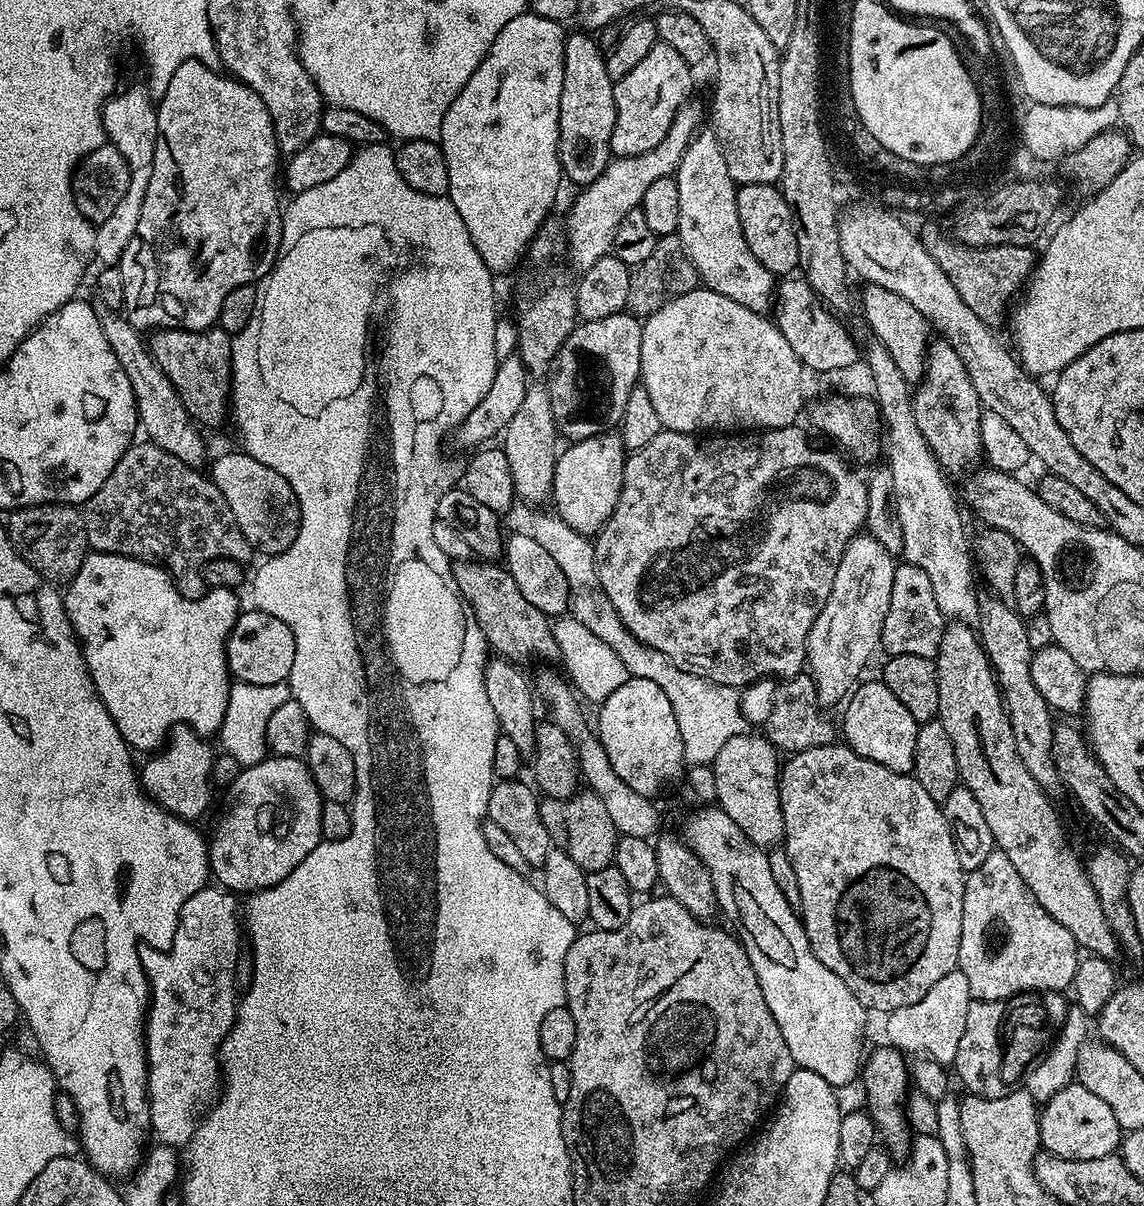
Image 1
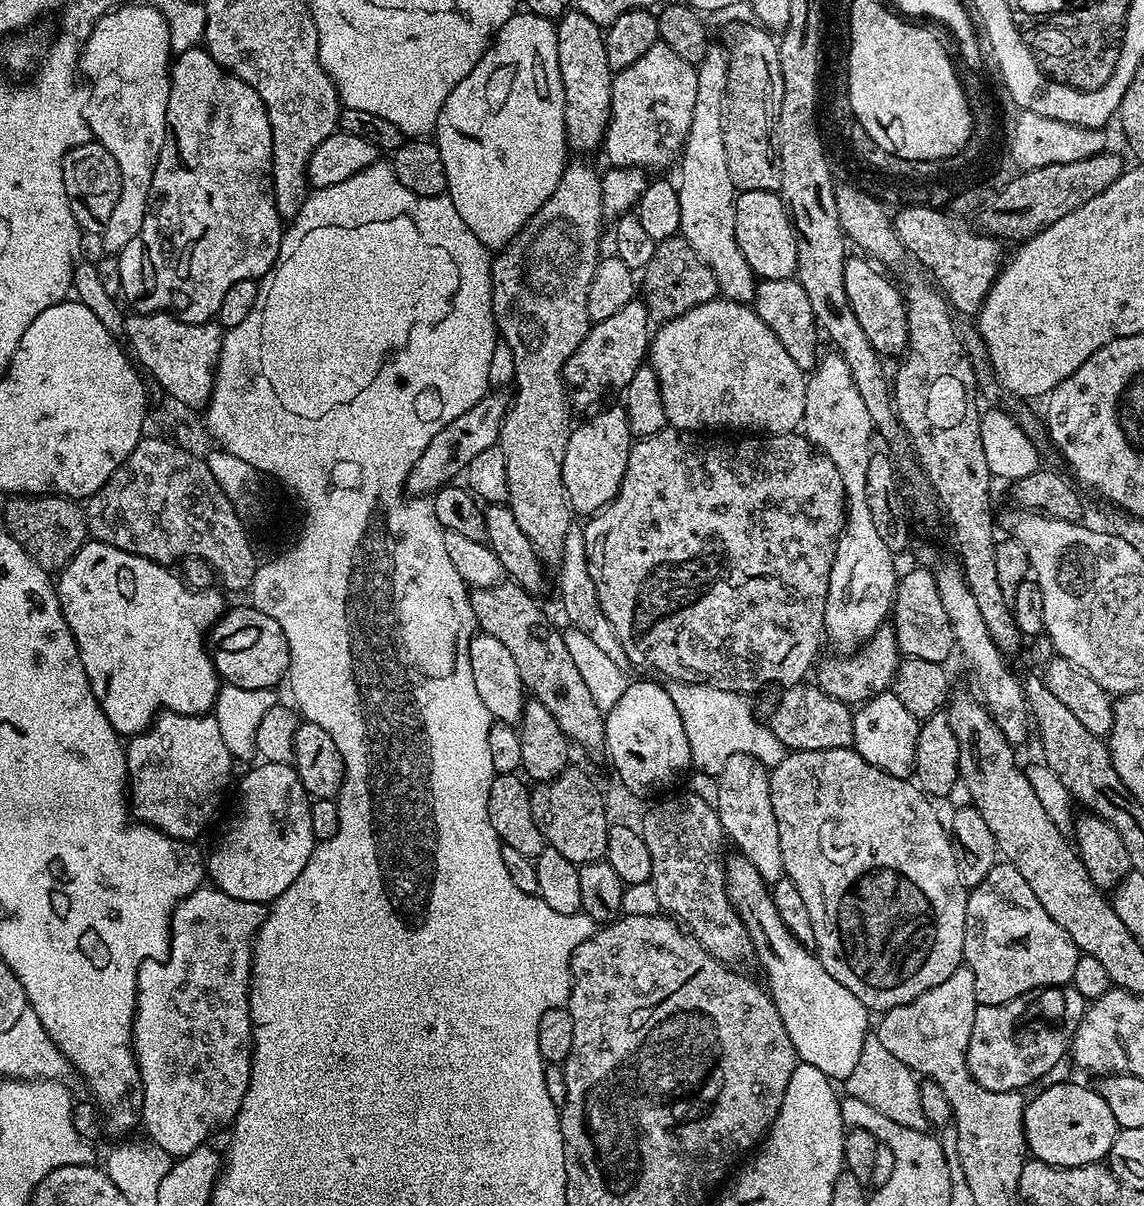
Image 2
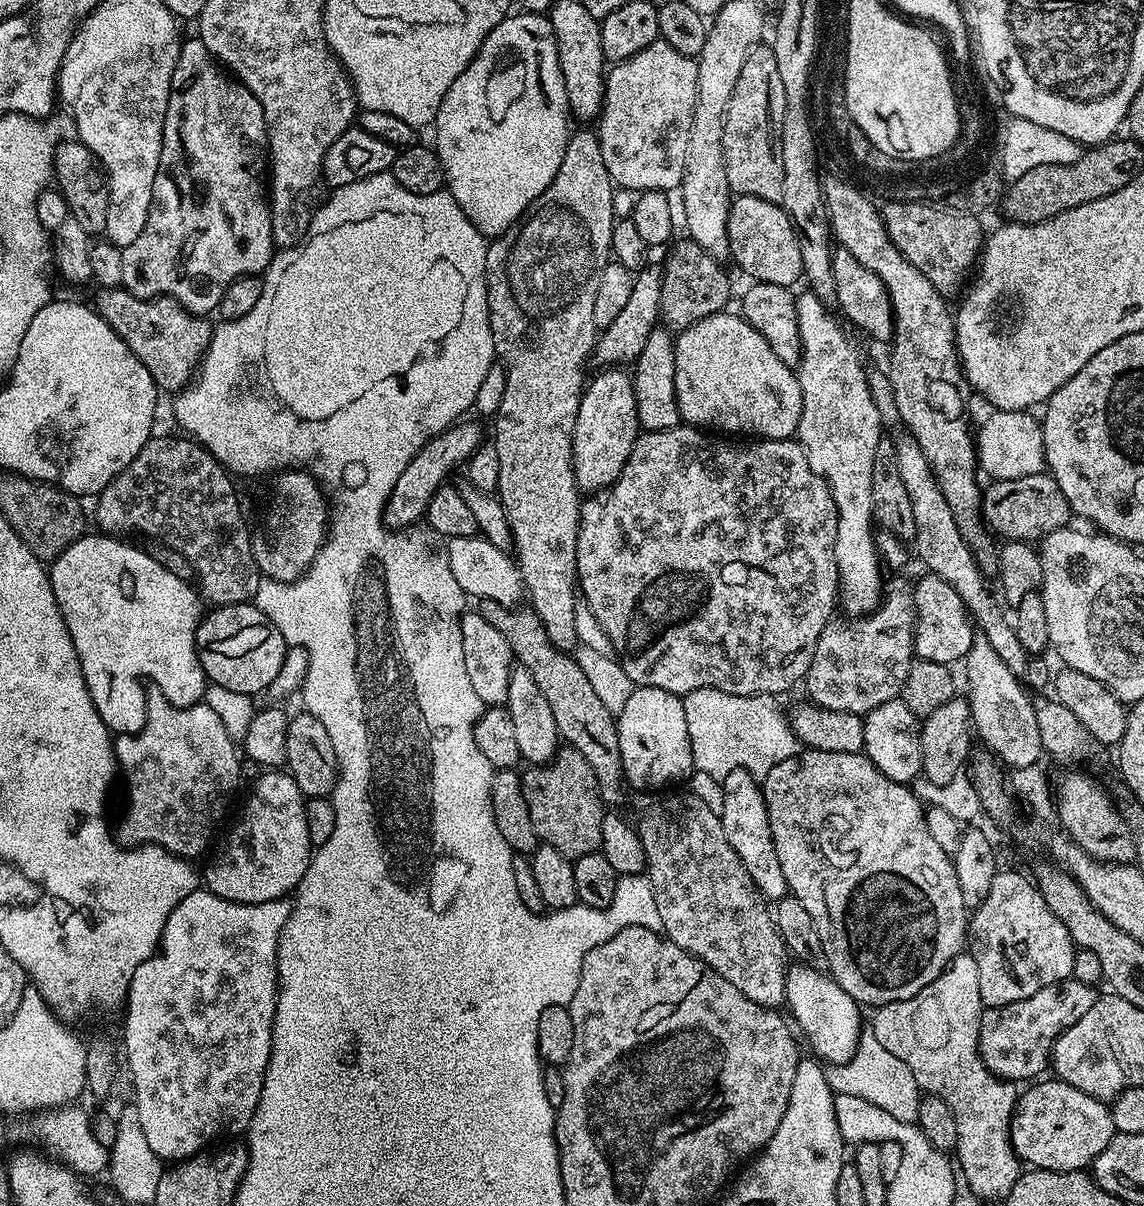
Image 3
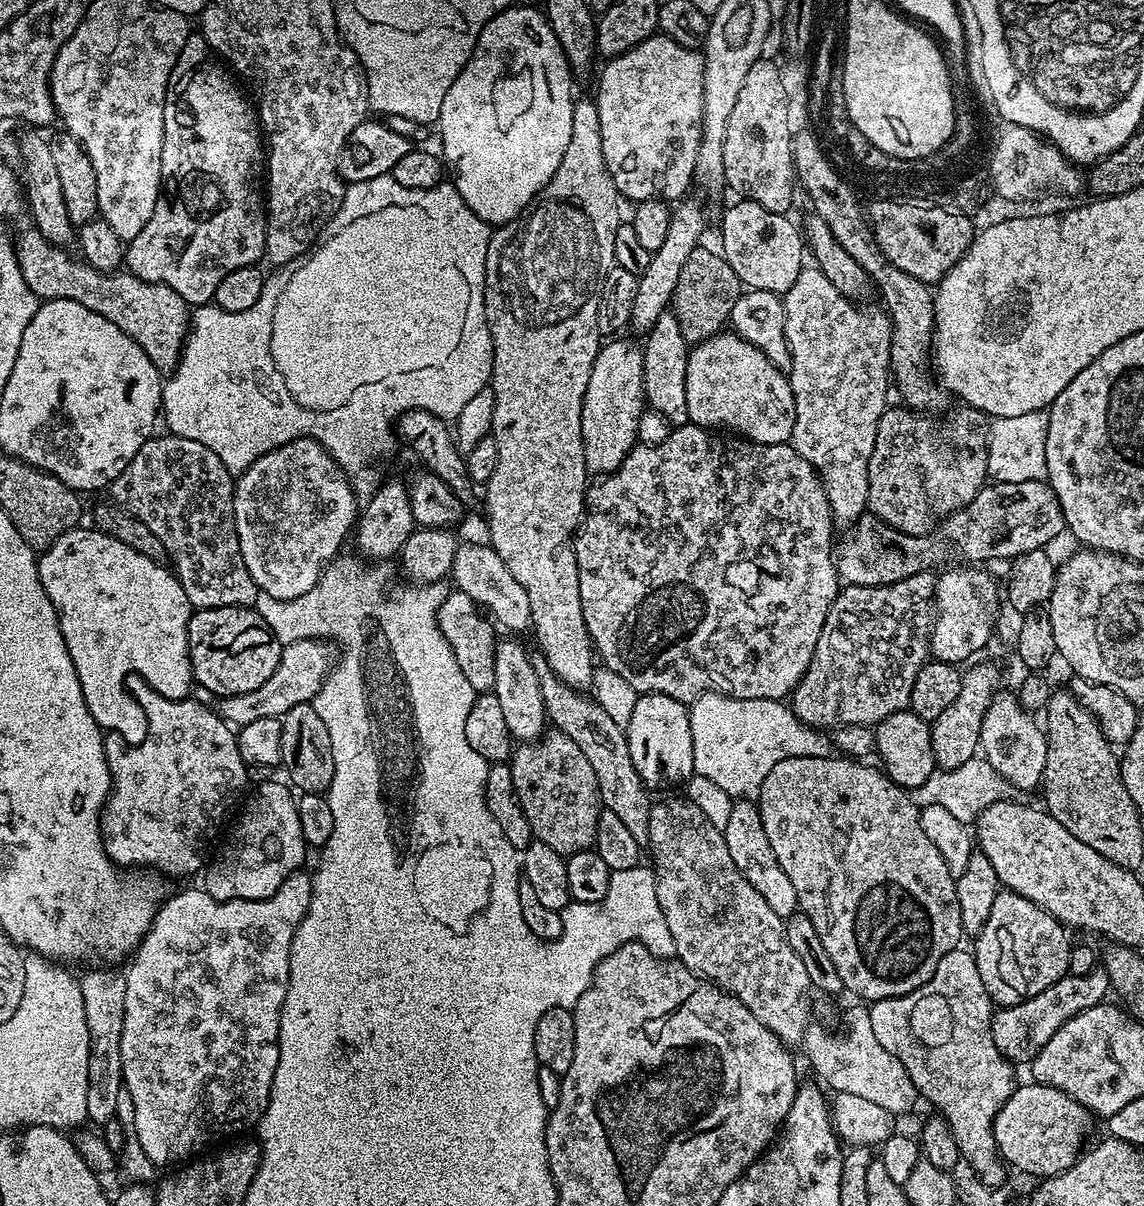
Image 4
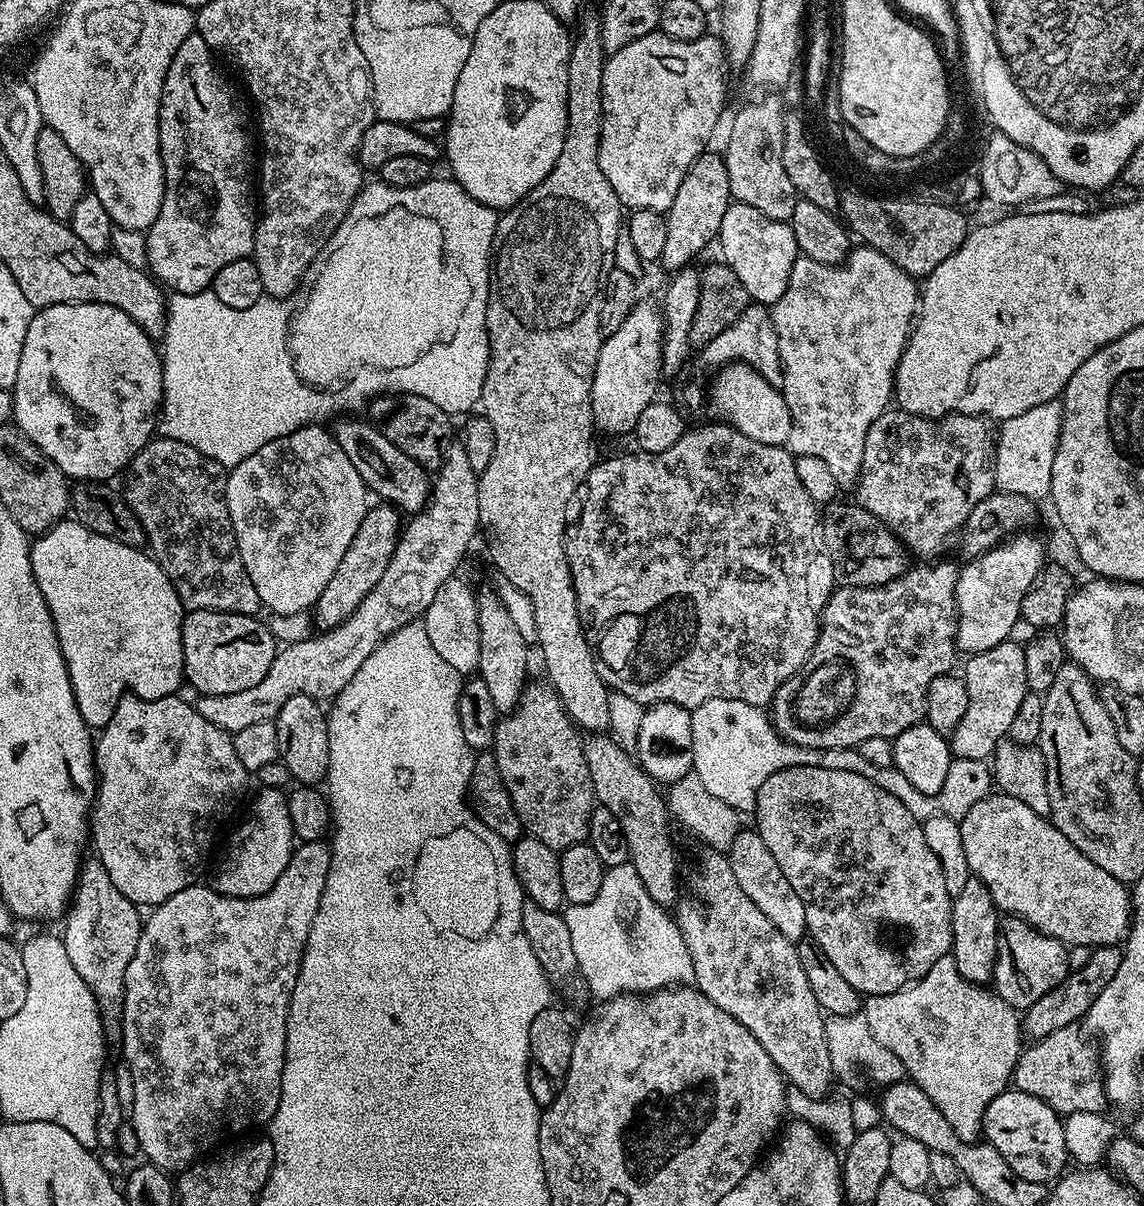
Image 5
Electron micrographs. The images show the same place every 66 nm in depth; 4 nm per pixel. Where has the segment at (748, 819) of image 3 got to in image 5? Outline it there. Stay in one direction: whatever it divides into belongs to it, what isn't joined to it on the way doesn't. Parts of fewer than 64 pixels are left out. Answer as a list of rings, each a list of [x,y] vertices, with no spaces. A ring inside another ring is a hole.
[[[737,832],[730,849],[730,859],[734,878],[738,878],[738,886],[746,890],[746,898],[750,898],[750,902],[754,902],[754,906],[758,906],[758,910],[762,910],[762,914],[766,914],[766,918],[770,918],[770,922],[774,922],[774,926],[778,926],[778,930],[782,930],[782,934],[786,934],[788,940],[799,941],[805,935],[808,926],[802,898],[798,898],[798,894],[794,894],[794,886],[786,882],[786,874],[782,874],[778,862],[774,862],[774,854],[770,854],[759,832]]]

